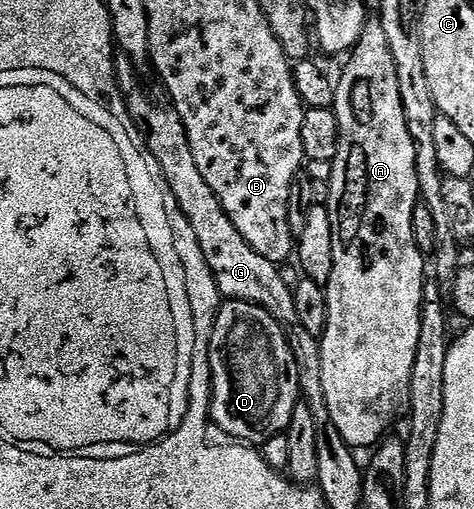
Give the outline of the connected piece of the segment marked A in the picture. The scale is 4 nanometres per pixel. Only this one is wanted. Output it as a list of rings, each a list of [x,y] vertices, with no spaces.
[[[369,17],[364,23],[364,31],[356,47],[347,55],[348,63],[344,66],[340,78],[336,82],[336,119],[340,129],[340,143],[338,152],[333,160],[333,176],[326,184],[328,199],[326,205],[332,235],[334,236],[334,264],[330,272],[330,280],[326,287],[328,302],[328,319],[325,324],[325,332],[319,339],[320,355],[322,356],[322,392],[326,392],[326,412],[330,412],[330,420],[334,428],[338,430],[338,436],[346,440],[346,444],[353,451],[361,452],[369,446],[375,447],[391,431],[396,417],[403,415],[410,404],[410,371],[414,368],[414,352],[418,352],[418,328],[420,327],[420,309],[424,299],[424,266],[426,270],[426,258],[421,254],[418,244],[415,243],[412,217],[417,203],[420,202],[420,189],[418,188],[418,168],[416,167],[416,153],[414,152],[414,140],[410,140],[410,128],[406,128],[406,112],[402,108],[402,92],[398,84],[398,68],[394,64],[392,45],[386,40],[386,33],[379,17]]]

